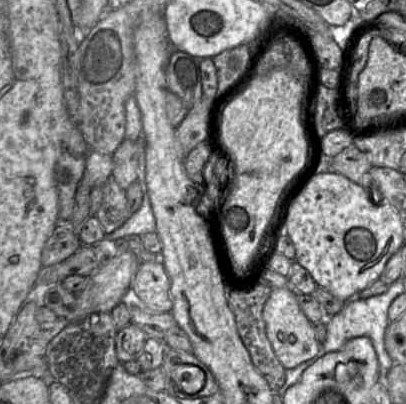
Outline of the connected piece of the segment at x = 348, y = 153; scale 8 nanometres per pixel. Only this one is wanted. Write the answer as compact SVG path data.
M354 144L331 158L330 172L339 173L360 186L371 189L370 170L372 164L367 155Z

